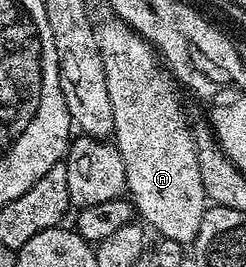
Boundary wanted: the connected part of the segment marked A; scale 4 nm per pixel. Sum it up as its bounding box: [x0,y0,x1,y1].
[97,17,209,243]

